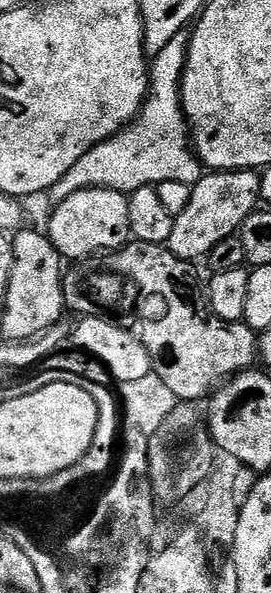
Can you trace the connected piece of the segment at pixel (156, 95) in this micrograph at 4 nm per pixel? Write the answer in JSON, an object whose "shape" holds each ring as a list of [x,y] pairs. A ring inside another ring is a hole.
{"shape":[[[185,34],[172,37],[150,66],[150,91],[146,95],[140,113],[122,131],[110,139],[88,149],[48,194],[55,204],[63,203],[72,193],[80,193],[89,187],[103,187],[129,193],[141,187],[157,187],[164,181],[184,181],[195,184],[204,174],[202,160],[198,158],[182,112],[182,74],[186,68],[186,50],[190,40]]]}

